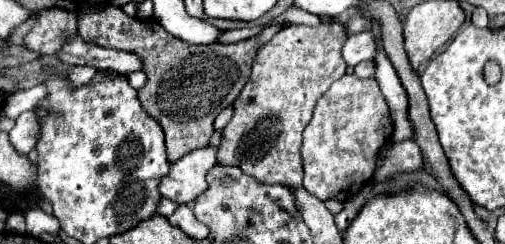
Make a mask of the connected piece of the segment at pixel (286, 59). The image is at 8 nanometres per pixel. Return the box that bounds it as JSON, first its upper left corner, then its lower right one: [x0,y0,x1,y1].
[216,22,346,186]

